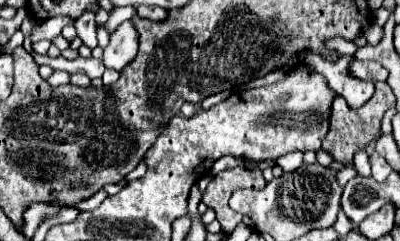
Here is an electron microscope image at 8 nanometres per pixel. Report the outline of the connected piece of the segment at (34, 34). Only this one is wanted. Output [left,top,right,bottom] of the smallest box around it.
[31,16,73,44]

